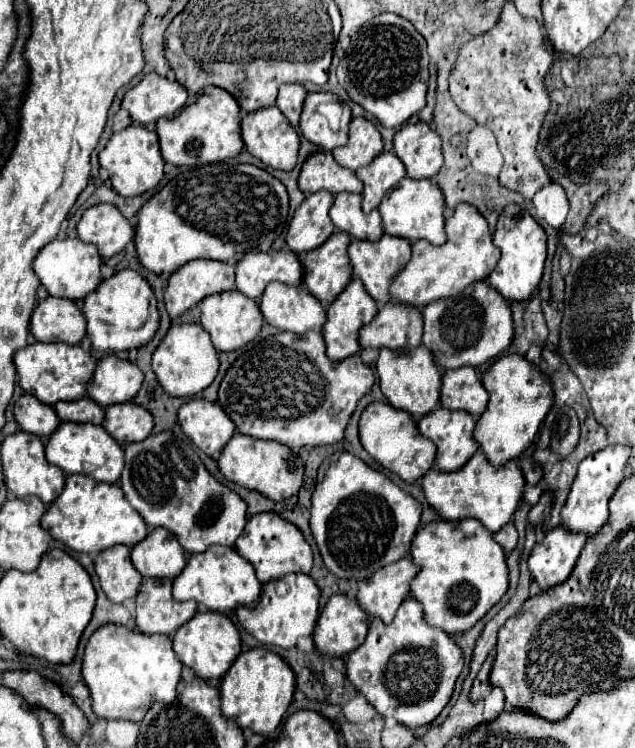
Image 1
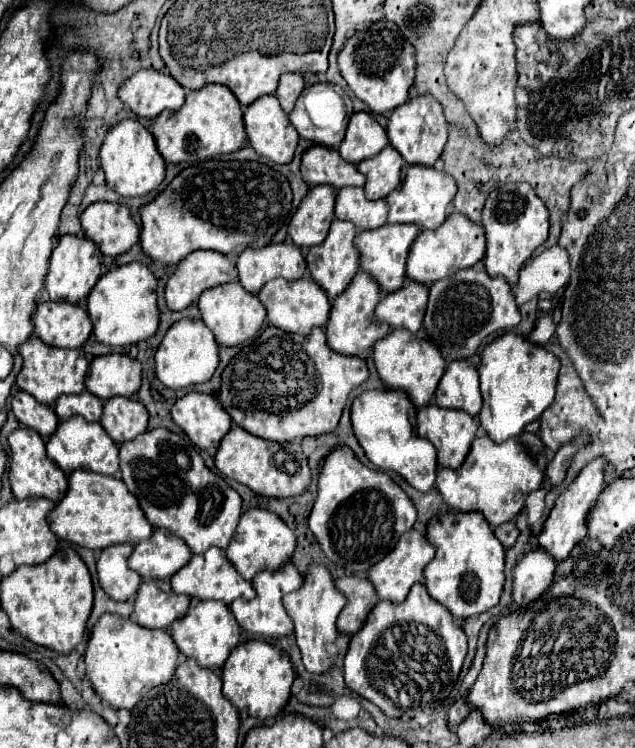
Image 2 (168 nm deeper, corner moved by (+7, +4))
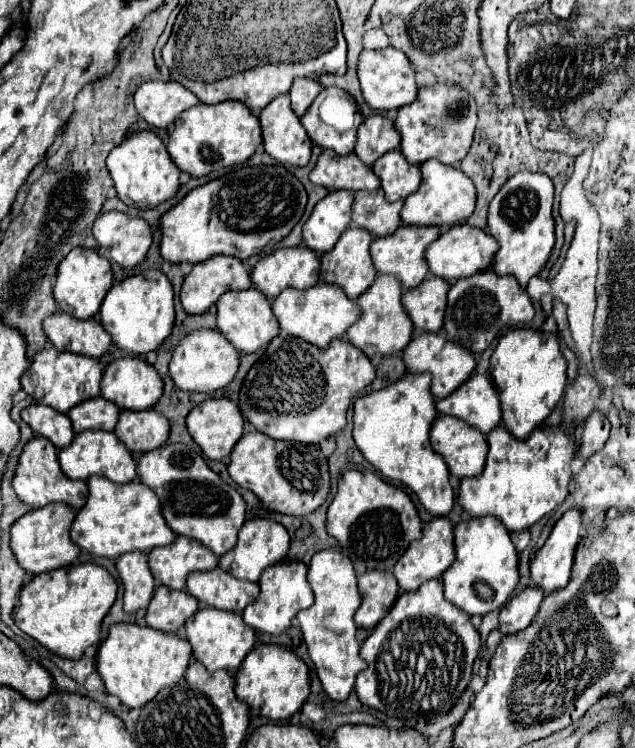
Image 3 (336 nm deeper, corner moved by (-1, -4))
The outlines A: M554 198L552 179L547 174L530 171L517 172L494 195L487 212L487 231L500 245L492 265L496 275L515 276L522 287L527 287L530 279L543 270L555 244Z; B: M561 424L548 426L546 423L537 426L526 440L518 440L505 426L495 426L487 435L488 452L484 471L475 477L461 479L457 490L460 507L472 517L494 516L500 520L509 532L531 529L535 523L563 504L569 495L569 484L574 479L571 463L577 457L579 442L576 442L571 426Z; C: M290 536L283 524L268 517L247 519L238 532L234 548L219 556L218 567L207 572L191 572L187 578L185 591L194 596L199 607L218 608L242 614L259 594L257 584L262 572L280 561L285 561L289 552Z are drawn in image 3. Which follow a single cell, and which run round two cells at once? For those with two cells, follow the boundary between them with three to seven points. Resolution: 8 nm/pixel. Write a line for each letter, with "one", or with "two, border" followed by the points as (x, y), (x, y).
A: one
B: one
C: two, border (218, 567), (237, 578), (257, 582)

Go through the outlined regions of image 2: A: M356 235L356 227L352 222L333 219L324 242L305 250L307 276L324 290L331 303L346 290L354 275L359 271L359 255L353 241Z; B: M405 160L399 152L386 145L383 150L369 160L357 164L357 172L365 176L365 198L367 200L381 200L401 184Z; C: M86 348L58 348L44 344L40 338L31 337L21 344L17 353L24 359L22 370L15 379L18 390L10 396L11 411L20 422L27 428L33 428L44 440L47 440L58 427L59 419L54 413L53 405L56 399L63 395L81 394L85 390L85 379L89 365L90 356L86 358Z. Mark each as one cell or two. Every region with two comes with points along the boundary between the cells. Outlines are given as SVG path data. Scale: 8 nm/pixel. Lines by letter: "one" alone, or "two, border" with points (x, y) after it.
A: one
B: one
C: two, border (18, 390), (27, 391), (41, 403), (52, 407)

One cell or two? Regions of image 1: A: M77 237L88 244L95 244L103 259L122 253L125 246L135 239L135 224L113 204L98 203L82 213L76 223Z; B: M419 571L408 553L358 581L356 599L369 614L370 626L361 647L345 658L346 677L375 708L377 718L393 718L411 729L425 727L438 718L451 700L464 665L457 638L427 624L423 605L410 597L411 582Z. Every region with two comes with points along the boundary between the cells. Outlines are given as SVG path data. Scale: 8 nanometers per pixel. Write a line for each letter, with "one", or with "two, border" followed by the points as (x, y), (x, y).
A: one
B: two, border (409, 597), (398, 606), (390, 622), (385, 622), (377, 616), (371, 618)

